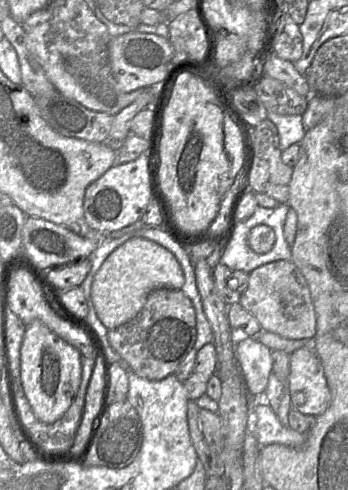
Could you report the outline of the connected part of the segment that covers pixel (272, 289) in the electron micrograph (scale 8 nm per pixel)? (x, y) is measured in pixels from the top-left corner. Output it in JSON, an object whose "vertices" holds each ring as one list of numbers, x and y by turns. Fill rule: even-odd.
{"vertices":[[277,260,252,270,239,304,259,322,261,329,283,338,312,339,316,334,316,315,308,284,291,260]]}

